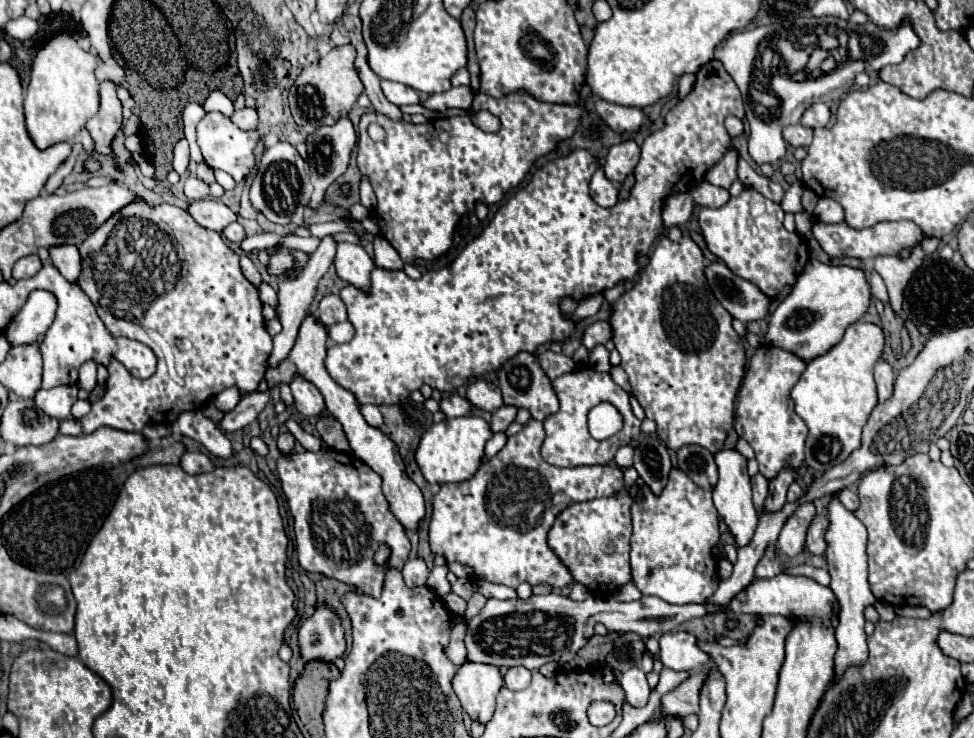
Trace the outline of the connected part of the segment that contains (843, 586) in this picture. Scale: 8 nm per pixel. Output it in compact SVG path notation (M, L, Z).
M837 492L831 496L831 502L827 506L827 518L829 518L829 526L825 532L825 542L827 542L827 550L825 550L825 560L827 560L827 572L831 574L831 590L835 592L837 600L839 600L839 626L835 628L835 636L837 636L837 644L839 650L835 654L835 674L839 676L847 666L853 664L863 664L867 660L867 642L865 642L865 608L875 604L875 596L869 590L867 584L867 552L865 552L865 544L867 544L867 530L865 526L857 520L857 516L853 512L849 512L837 498Z

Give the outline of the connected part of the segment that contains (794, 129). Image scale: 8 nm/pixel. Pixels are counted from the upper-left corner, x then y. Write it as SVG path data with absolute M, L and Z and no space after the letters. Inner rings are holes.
M793 124L793 126L787 126L783 128L783 138L787 144L791 146L809 146L811 144L811 138L813 138L813 130L811 128L805 128L801 124Z

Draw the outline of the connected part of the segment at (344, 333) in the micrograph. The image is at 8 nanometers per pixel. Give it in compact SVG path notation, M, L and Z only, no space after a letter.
M341 322L341 324L333 324L331 328L327 328L327 336L331 342L337 342L337 344L343 344L347 340L351 340L355 334L353 326L349 322Z

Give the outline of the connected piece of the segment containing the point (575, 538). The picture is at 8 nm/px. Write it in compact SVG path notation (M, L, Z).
M635 468L623 470L623 488L615 496L577 502L565 508L553 522L547 544L557 558L567 566L575 584L583 584L599 598L613 596L623 584L631 582L629 566L629 540L631 540L631 486L637 482Z

